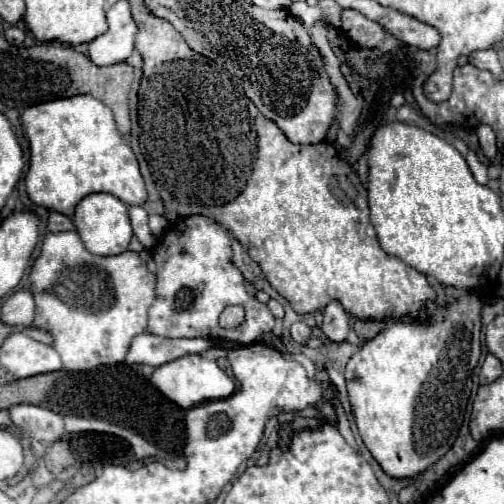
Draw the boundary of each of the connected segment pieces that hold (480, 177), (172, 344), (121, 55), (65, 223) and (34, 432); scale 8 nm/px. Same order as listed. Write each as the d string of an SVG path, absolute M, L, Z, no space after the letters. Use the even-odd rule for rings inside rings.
M472 149L468 151L468 155L466 155L466 161L468 161L468 165L470 165L470 171L472 171L474 179L476 179L478 183L486 185L486 183L488 183L488 167L480 163L480 159L476 157L476 153L474 153Z
M142 333L132 339L126 363L146 363L160 367L184 355L202 355L210 347L212 343L208 339L168 339L152 333Z
M118 1L106 13L108 31L88 45L88 57L96 65L112 65L126 61L134 51L138 25L132 19L128 1Z
M50 211L50 217L48 217L48 229L52 233L60 233L60 231L72 231L74 229L74 221L62 213L56 213L56 211Z
M14 405L8 409L12 423L42 443L54 443L64 435L64 421L50 409L38 405Z

